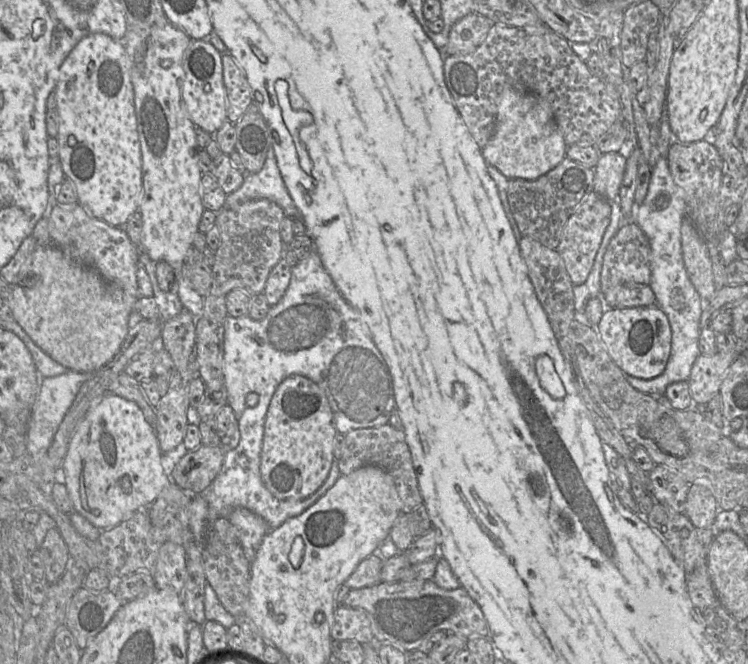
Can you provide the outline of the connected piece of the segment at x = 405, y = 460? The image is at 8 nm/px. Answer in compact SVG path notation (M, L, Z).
M386 424L380 427L355 429L345 435L343 453L338 461L340 474L345 476L368 465L381 468L393 478L401 500L402 514L410 514L423 504L411 453L402 429Z

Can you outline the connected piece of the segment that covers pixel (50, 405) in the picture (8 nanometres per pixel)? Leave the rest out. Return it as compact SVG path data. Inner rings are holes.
M68 370L61 375L42 379L40 390L32 406L32 412L25 435L28 454L35 455L39 452L47 452L64 416L76 398L80 387L85 381L92 378L93 375L94 373L80 373Z

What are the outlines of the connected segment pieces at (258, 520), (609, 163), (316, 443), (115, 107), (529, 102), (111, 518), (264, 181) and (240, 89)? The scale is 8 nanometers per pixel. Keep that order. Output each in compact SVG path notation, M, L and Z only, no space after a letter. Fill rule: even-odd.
M246 508L235 509L228 519L236 528L245 557L251 564L263 538L271 529L261 516Z
M619 152L601 154L594 168L594 192L608 201L618 200L627 159Z
M302 375L284 379L272 396L264 425L260 475L264 486L280 500L303 500L328 477L337 434L324 391Z
M95 33L82 38L62 61L57 72L57 81L55 84L58 114L58 159L66 176L65 179L69 179L73 183L77 202L84 206L93 217L100 219L113 227L125 226L131 215L139 211L142 197L142 158L136 124L134 89L131 82L129 56L121 42L122 41L116 41L102 33Z
M506 89L498 106L493 135L481 152L487 165L495 167L508 179L535 180L560 164L567 148L548 102L527 91Z
M111 392L93 400L89 410L75 427L62 463L65 486L74 511L100 530L111 529L127 521L138 510L147 510L162 490L172 482L162 468L162 452L154 428L155 425L150 425L145 420L136 403Z
M272 145L262 169L257 173L245 174L241 187L226 196L223 208L232 208L254 199L273 201L284 210L287 217L300 218L280 174Z
M222 54L223 82L227 94L227 121L237 123L252 104L250 85L233 57Z

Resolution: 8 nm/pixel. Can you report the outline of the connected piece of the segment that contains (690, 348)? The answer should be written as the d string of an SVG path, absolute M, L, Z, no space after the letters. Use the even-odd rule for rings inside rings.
M660 157L652 168L652 175L647 195L641 204L633 204L630 218L644 231L648 237L651 254L650 287L656 297L656 304L668 317L671 327L671 353L665 370L652 379L641 379L626 374L627 381L638 391L654 397L663 396L668 385L679 381L688 381L692 366L700 353L699 336L701 332L700 318L706 304L688 278L684 266L681 226L686 216L686 194L678 186L670 173L666 157ZM664 194L669 197L669 204L664 210L656 210L656 198Z

